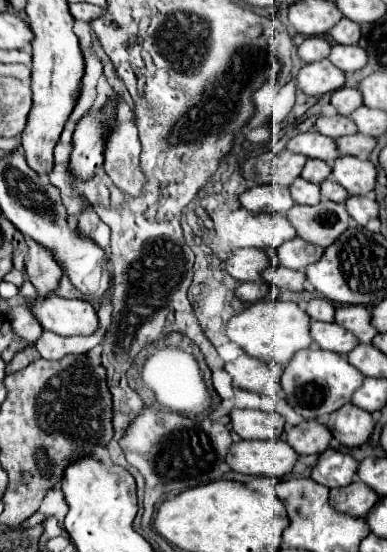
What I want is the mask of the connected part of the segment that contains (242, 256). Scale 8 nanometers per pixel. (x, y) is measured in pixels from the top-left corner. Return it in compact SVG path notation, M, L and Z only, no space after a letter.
M236 249L226 261L226 271L238 281L256 281L270 267L270 257L264 249Z

